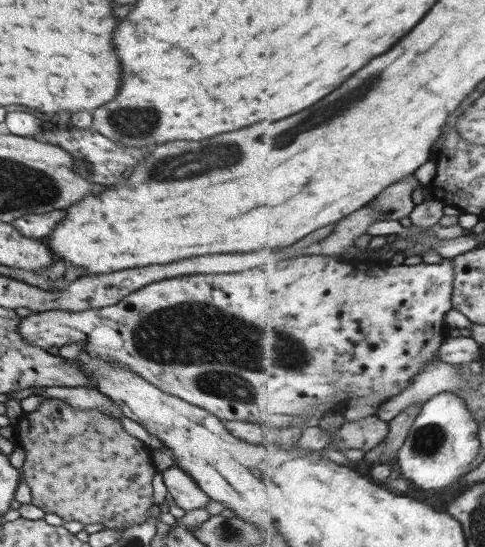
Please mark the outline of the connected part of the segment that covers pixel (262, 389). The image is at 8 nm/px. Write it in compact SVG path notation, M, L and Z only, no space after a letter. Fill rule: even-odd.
M298 255L282 259L276 265L258 266L254 269L239 271L238 273L194 274L163 279L137 289L127 295L116 305L109 305L100 309L86 311L46 310L35 312L23 317L19 323L22 340L41 347L70 345L71 343L86 342L83 353L96 359L128 368L141 378L147 379L152 385L167 394L175 395L196 407L201 407L212 413L222 421L243 421L255 424L265 422L286 423L292 418L306 418L312 416L314 408L324 408L323 405L345 404L358 397L366 397L380 393L387 395L387 401L400 395L415 377L418 377L429 365L441 361L441 351L448 338L451 327L447 323L447 315L455 308L455 279L456 268L453 258L443 258L439 264L422 262L415 266L402 264L395 267L372 267L372 260L367 263L349 263L349 259L330 255ZM236 373L256 373L256 387L253 393L244 390L242 377L236 379ZM226 383L240 383L241 397L230 397L226 393Z

